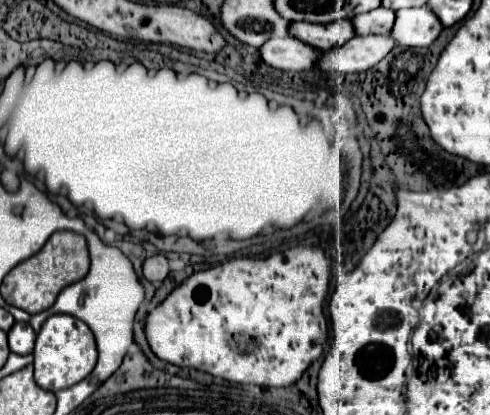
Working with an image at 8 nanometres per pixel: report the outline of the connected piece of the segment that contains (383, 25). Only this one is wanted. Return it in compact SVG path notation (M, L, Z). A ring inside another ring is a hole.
M376 8L372 12L364 12L360 16L354 16L352 26L356 30L356 36L388 34L388 28L392 28L392 16L394 16L394 10Z

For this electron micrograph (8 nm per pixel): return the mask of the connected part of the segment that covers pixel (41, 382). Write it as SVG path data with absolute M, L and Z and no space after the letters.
M54 314L38 332L34 346L34 380L40 388L58 392L84 380L96 366L96 342L90 328L74 316Z

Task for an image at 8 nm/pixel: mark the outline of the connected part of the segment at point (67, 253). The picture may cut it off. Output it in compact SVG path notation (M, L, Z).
M66 230L54 232L38 254L20 262L14 270L6 274L2 282L2 296L8 304L28 314L38 314L54 304L62 288L82 280L88 274L88 268L90 268L90 262L88 262L88 248L86 248L84 236L66 232Z

